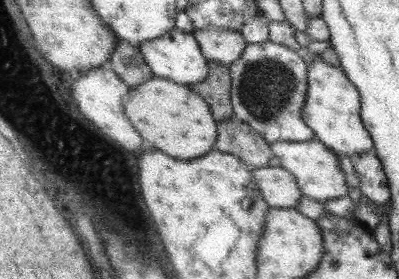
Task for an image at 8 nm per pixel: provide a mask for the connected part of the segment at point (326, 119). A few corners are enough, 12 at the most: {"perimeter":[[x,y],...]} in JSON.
{"perimeter":[[320,57],[304,119],[338,154],[374,151],[361,92]]}

